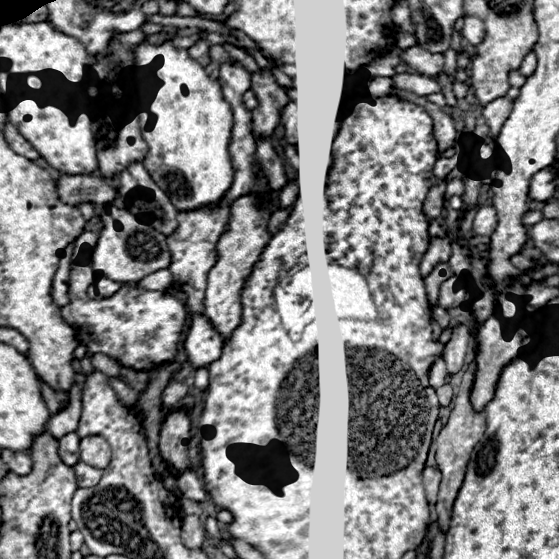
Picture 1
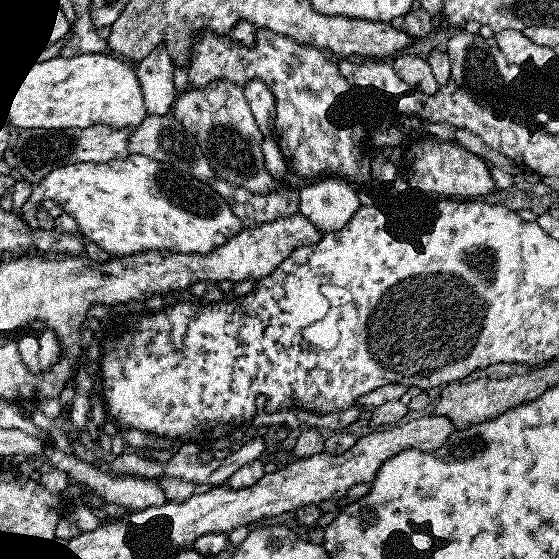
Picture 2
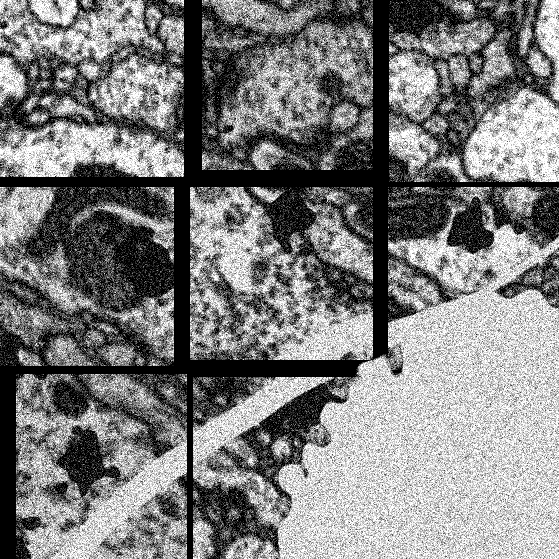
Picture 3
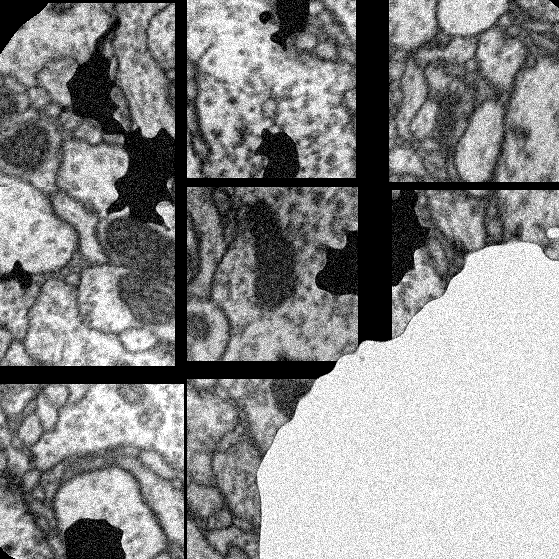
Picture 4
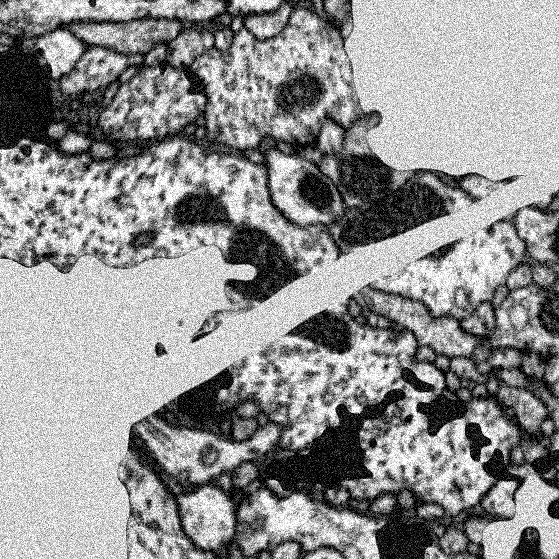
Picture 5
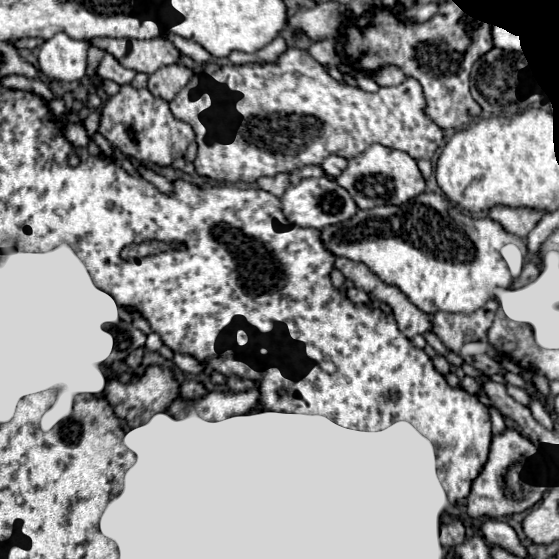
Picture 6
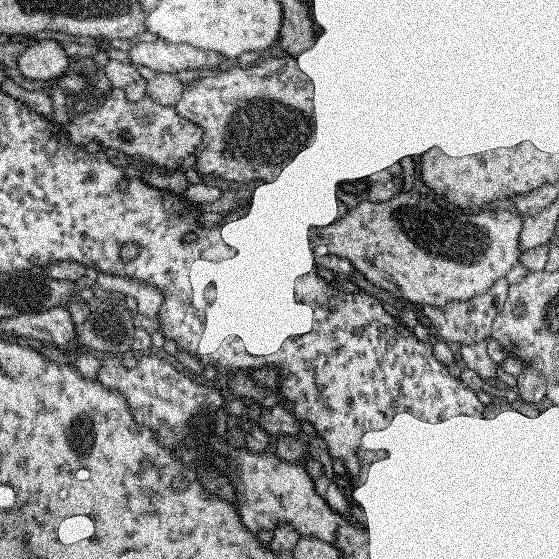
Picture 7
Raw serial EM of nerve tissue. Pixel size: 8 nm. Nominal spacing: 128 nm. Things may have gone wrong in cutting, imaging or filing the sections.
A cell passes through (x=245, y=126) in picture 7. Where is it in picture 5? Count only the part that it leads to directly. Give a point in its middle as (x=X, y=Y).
(x=282, y=88)

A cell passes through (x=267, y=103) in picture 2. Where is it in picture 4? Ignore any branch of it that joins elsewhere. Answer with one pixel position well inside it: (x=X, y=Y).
(x=135, y=339)

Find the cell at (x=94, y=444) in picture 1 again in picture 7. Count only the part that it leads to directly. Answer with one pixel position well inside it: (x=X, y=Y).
(x=165, y=88)

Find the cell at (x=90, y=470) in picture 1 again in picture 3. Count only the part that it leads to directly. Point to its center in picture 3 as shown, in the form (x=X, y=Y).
(x=153, y=13)

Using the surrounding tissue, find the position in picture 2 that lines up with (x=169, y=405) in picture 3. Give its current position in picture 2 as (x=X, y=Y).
(x=364, y=441)

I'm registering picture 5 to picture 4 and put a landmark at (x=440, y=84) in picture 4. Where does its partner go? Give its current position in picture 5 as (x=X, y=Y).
(x=285, y=519)

